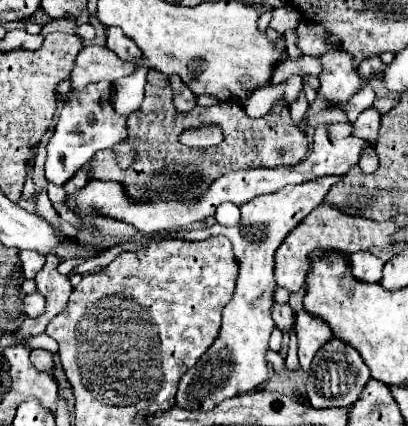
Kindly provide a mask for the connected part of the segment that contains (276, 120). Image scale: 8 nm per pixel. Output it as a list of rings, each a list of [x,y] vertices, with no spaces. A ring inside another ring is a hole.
[[[146,84],[146,96],[142,106],[128,116],[128,142],[136,148],[138,156],[128,170],[120,170],[116,162],[112,162],[112,152],[100,150],[90,160],[90,178],[92,180],[112,180],[120,182],[126,194],[132,194],[134,200],[196,200],[200,198],[212,184],[212,180],[220,178],[230,170],[250,170],[250,168],[280,168],[280,166],[296,166],[308,152],[308,138],[292,124],[290,110],[284,104],[274,106],[270,114],[264,118],[248,118],[242,106],[224,106],[214,104],[210,108],[196,106],[188,114],[180,114],[172,104],[172,88],[158,88]],[[202,126],[218,126],[224,134],[224,140],[218,146],[210,146],[204,150],[188,148],[180,144],[180,134],[184,130],[202,128]]]

